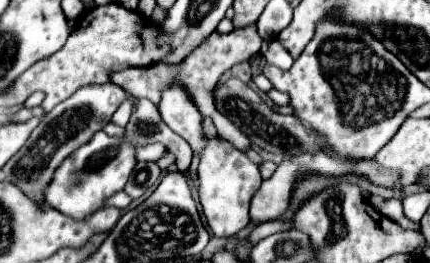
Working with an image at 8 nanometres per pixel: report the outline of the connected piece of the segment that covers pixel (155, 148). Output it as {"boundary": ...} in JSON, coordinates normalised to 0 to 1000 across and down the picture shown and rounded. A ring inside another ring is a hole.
{"boundary":[[[360,544],[360,551],[328,551],[328,559],[314,567],[316,605],[326,612],[365,612],[374,589],[379,589],[384,559],[374,544]]]}

